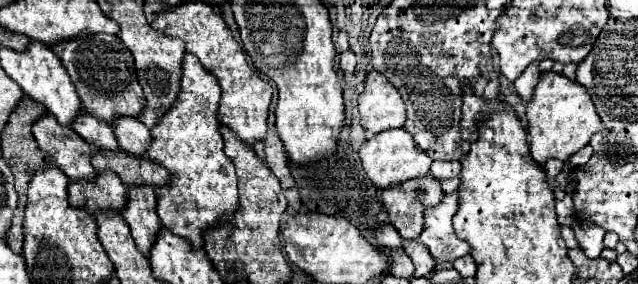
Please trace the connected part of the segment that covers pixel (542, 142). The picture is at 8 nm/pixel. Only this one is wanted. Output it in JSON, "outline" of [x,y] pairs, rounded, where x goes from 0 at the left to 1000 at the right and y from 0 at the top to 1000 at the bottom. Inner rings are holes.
{"outline":[[[865,246],[846,261],[846,289],[837,310],[834,352],[828,352],[824,366],[824,415],[831,542],[843,577],[853,577],[859,556],[890,563],[893,542],[906,535],[925,500],[925,479],[931,465],[940,465],[947,451],[922,338],[922,317],[903,282],[893,282],[884,261],[871,261]]]}

